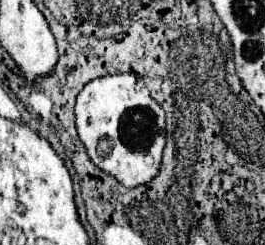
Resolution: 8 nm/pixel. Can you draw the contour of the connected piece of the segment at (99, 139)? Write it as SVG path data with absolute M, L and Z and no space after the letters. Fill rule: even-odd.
M133 74L91 80L77 96L75 128L93 164L125 188L149 184L159 174L165 148L165 112Z

